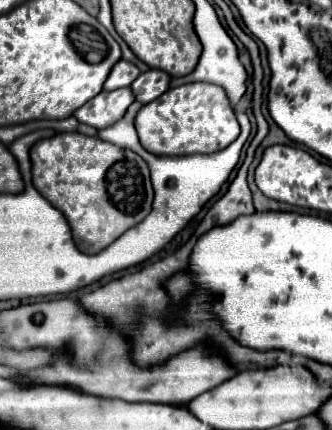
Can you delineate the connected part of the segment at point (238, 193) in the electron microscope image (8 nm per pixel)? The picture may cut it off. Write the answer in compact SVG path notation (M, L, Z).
M246 168L238 170L238 176L232 180L228 192L214 202L214 226L224 226L236 220L238 216L248 216L254 214L254 204L252 204L252 194L246 184Z

